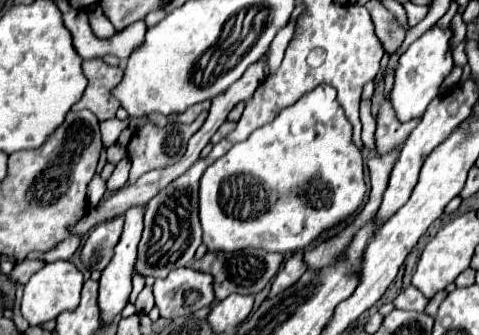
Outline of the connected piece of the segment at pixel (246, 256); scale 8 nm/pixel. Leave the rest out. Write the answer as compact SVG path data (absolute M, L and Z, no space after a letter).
M245 249L245 251L233 251L233 253L223 253L223 251L207 251L201 259L193 259L191 267L195 271L205 271L213 275L213 291L215 297L221 301L229 297L231 293L241 293L241 295L255 295L259 293L271 277L279 271L283 263L281 253L269 253L261 249Z

